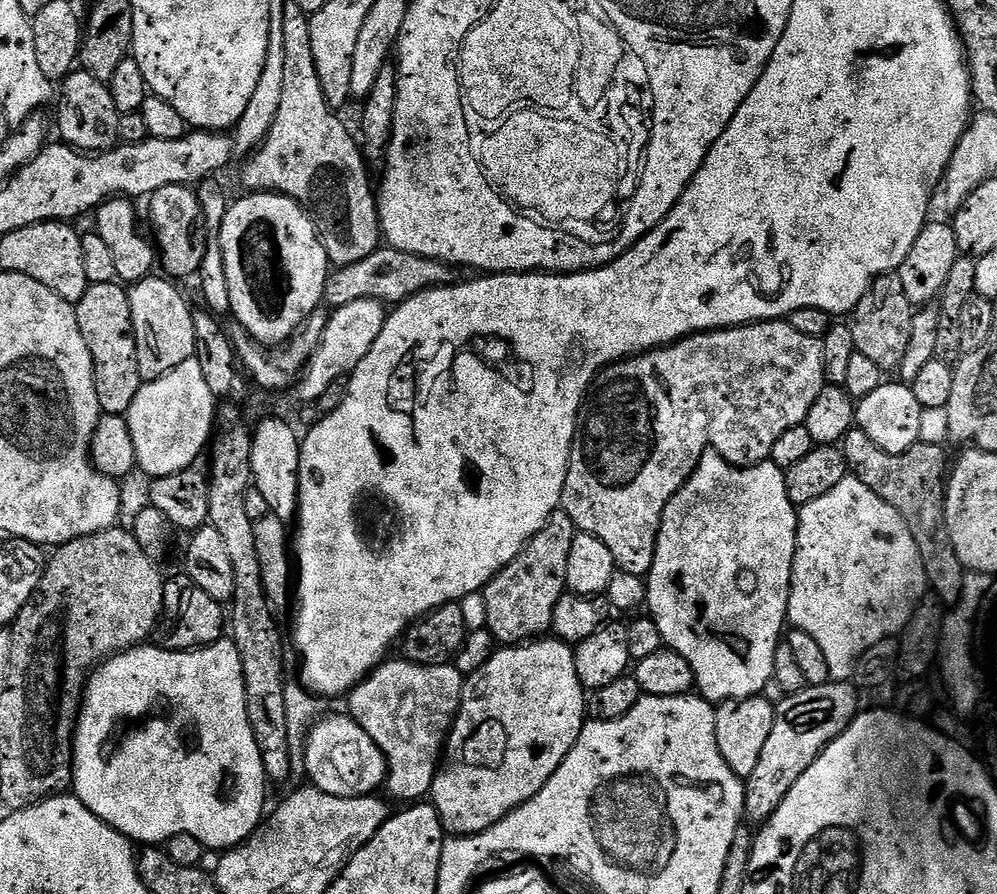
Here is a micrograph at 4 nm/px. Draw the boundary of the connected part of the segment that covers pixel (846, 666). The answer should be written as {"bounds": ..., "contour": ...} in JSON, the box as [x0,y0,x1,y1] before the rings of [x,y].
{"bounds":[786,476,927,681],"contour":[[[844,476],[842,482],[822,494],[822,498],[814,498],[814,502],[799,509],[786,620],[792,628],[810,634],[810,638],[818,642],[833,681],[851,681],[858,658],[862,658],[874,642],[899,635],[927,592],[925,564],[909,527],[890,502],[882,502],[882,498],[878,498],[870,486],[858,482],[856,476]]]}

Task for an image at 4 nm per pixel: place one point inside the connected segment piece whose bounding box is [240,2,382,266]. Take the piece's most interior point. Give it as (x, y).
(309, 154)

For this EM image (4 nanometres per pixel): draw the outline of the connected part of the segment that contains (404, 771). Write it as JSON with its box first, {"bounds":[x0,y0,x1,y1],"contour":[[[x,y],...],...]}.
{"bounds":[346,658,466,802],"contour":[[[403,658],[392,659],[385,659],[347,693],[346,712],[374,738],[388,760],[387,795],[393,801],[420,802],[432,791],[448,733],[460,709],[466,677],[452,662],[411,664]]]}

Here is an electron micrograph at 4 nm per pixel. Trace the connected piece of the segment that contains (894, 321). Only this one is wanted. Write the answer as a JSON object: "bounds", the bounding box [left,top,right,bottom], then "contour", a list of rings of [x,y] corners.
{"bounds":[850,274,914,370],"contour":[[[885,274],[876,277],[850,313],[850,327],[857,352],[866,354],[866,358],[872,359],[874,366],[881,370],[897,369],[908,345],[913,311],[914,306],[906,298],[906,290],[902,290],[899,275]]]}

